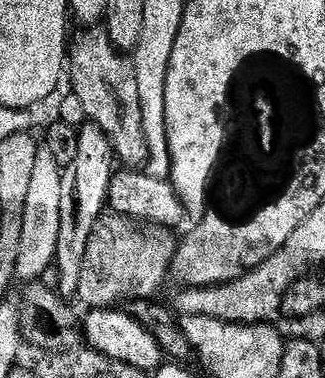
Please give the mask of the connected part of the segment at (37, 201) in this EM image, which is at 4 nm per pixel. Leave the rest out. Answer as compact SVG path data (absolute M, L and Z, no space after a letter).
M45 148L39 149L36 156L36 164L32 167L32 180L28 183L28 196L24 200L24 224L20 232L20 252L16 256L16 275L23 283L33 282L41 279L44 268L55 265L54 257L56 256L56 240L60 236L60 180L62 179L63 167L56 164L56 160L52 156L52 152L48 152Z

